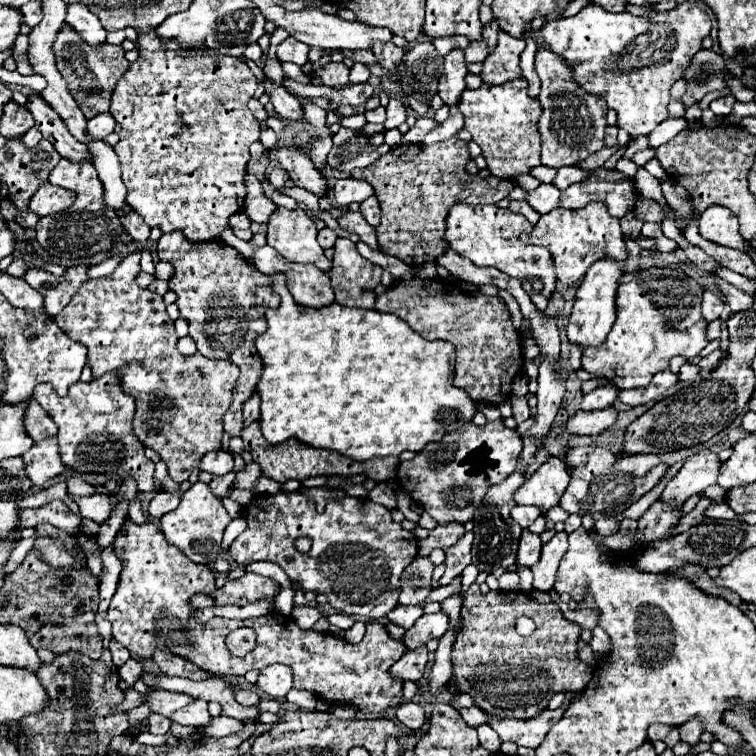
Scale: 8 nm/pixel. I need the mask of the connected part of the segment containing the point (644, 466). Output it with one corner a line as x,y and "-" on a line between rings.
635,454
631,458
623,458
623,456
617,456
617,462
615,462
615,470
623,470
627,474
635,474
635,476
643,476
647,474
653,466
659,464
659,456
655,454

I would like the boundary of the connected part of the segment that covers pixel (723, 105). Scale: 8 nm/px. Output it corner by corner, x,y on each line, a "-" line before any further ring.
725,96
725,98
713,100
709,108
711,108
715,114
719,114
719,116
729,116
733,104
735,104
735,98
733,98
733,96

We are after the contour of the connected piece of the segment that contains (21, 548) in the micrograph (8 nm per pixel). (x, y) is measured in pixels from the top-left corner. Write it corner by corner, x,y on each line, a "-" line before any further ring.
35,536
27,539
21,539
15,549
10,554
8,561
4,567
5,574
10,574
16,570
16,568
23,562
28,551
33,548
35,542

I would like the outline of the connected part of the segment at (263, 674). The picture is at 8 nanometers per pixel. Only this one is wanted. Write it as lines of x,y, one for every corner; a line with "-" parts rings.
273,664
259,672
259,680
255,682
255,686
271,698
281,700
293,688
293,674
287,670
287,666

